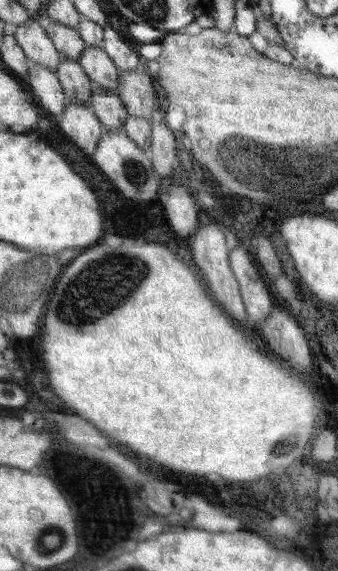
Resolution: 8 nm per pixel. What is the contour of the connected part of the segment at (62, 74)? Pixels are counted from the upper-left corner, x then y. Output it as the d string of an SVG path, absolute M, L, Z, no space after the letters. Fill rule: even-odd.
M64 57L55 74L70 100L82 100L82 102L90 100L94 84L77 60Z

